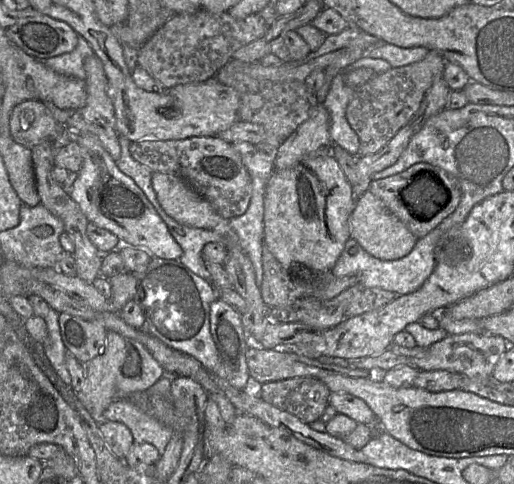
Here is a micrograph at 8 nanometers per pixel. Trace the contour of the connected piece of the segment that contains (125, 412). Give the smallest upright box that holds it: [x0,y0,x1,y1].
[103,399,175,455]

